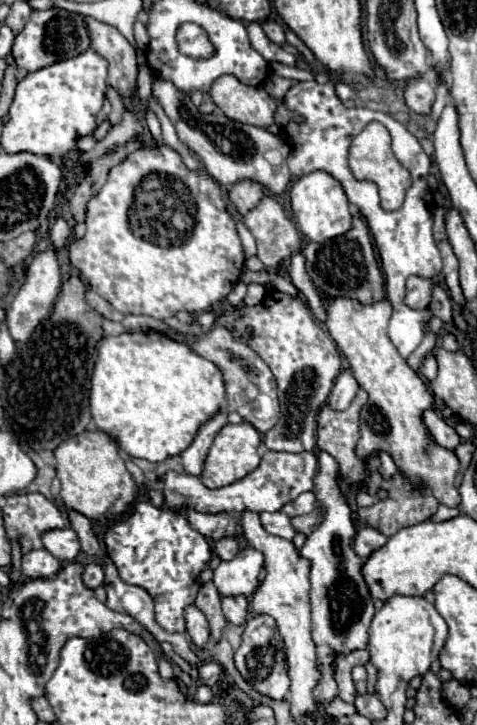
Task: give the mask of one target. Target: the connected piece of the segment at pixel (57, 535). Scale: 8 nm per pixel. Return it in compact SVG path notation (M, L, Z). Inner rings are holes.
M54 529L54 531L46 531L42 535L44 547L58 559L62 561L74 561L80 553L80 543L78 543L78 535L74 533L74 529Z

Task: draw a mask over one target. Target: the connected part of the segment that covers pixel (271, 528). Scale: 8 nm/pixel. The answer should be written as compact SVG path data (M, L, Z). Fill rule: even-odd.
M278 511L278 513L262 513L260 517L262 517L262 525L264 525L264 529L268 533L278 535L278 537L284 537L288 541L294 539L296 531L294 531L294 527L290 523L290 517L284 515L282 511Z

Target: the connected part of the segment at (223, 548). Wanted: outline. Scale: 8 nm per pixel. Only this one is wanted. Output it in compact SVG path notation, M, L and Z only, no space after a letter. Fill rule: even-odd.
M232 535L232 537L222 537L216 547L214 547L216 555L222 559L222 561L230 561L236 557L236 553L240 551L240 543L238 543L238 537ZM236 551L236 553L234 553Z

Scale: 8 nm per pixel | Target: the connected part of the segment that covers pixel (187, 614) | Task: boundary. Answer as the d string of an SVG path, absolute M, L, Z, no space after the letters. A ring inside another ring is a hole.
M188 605L184 609L184 619L186 619L186 629L188 629L188 635L192 639L192 643L202 649L210 637L210 627L208 627L208 621L204 617L204 613L196 607L196 605Z

